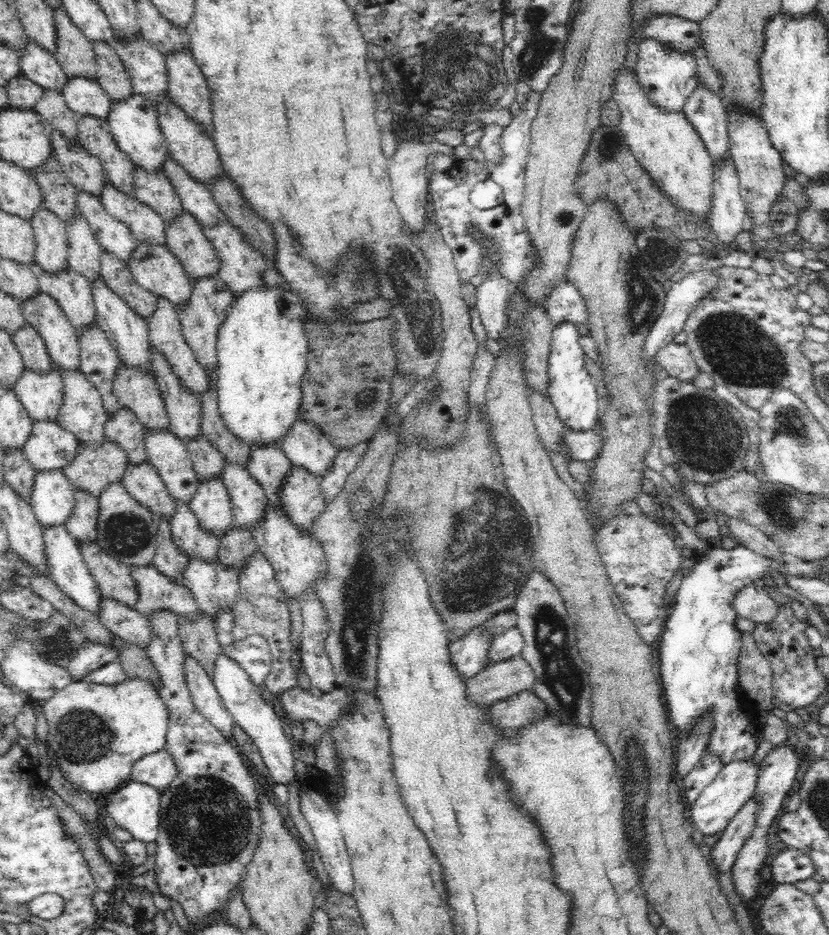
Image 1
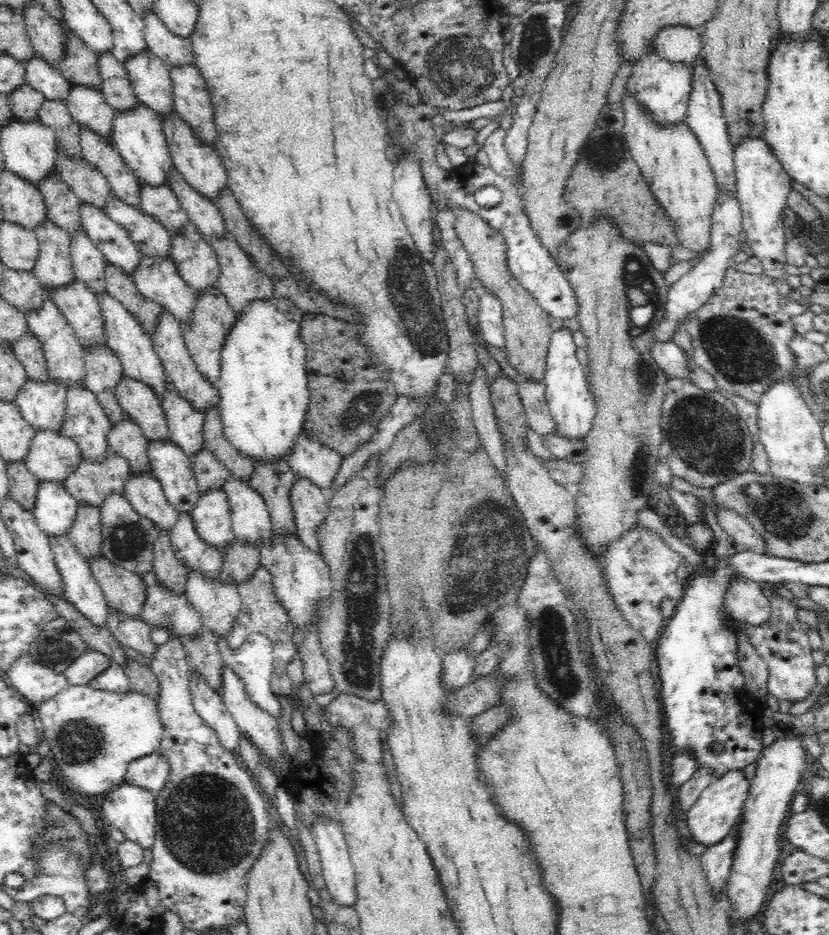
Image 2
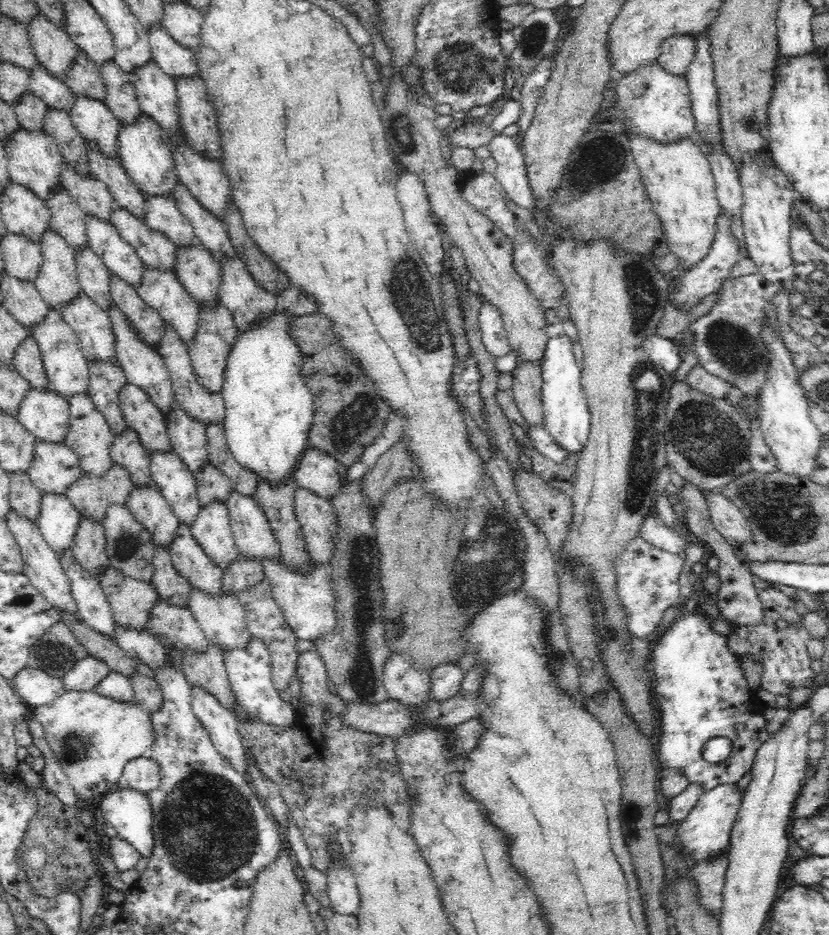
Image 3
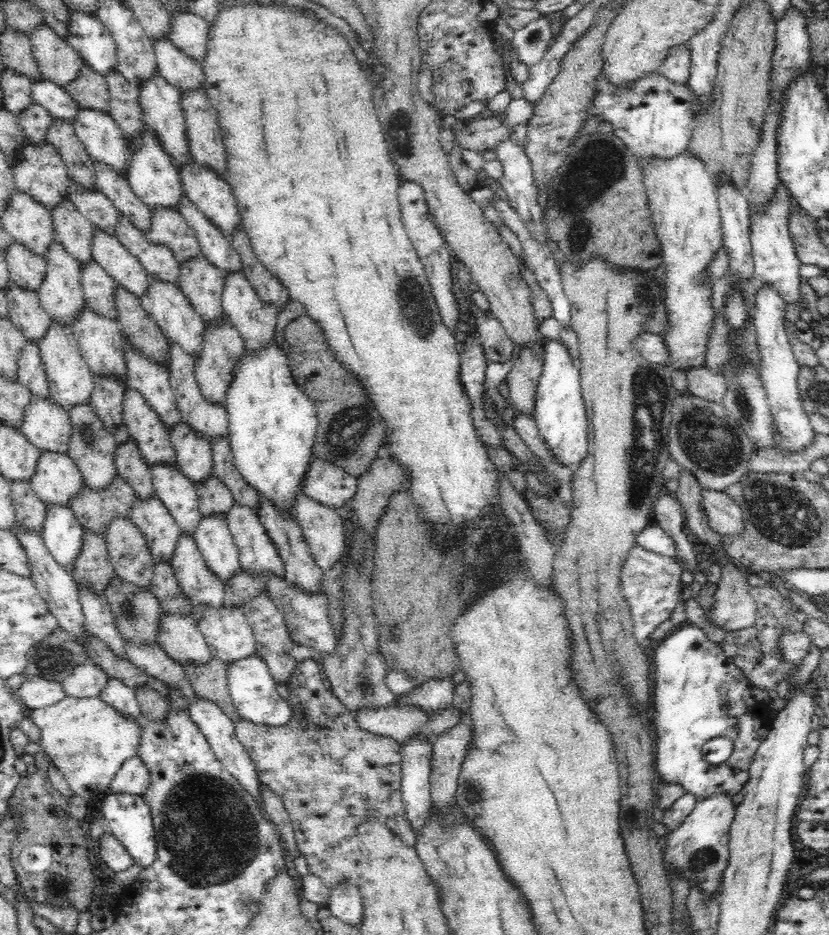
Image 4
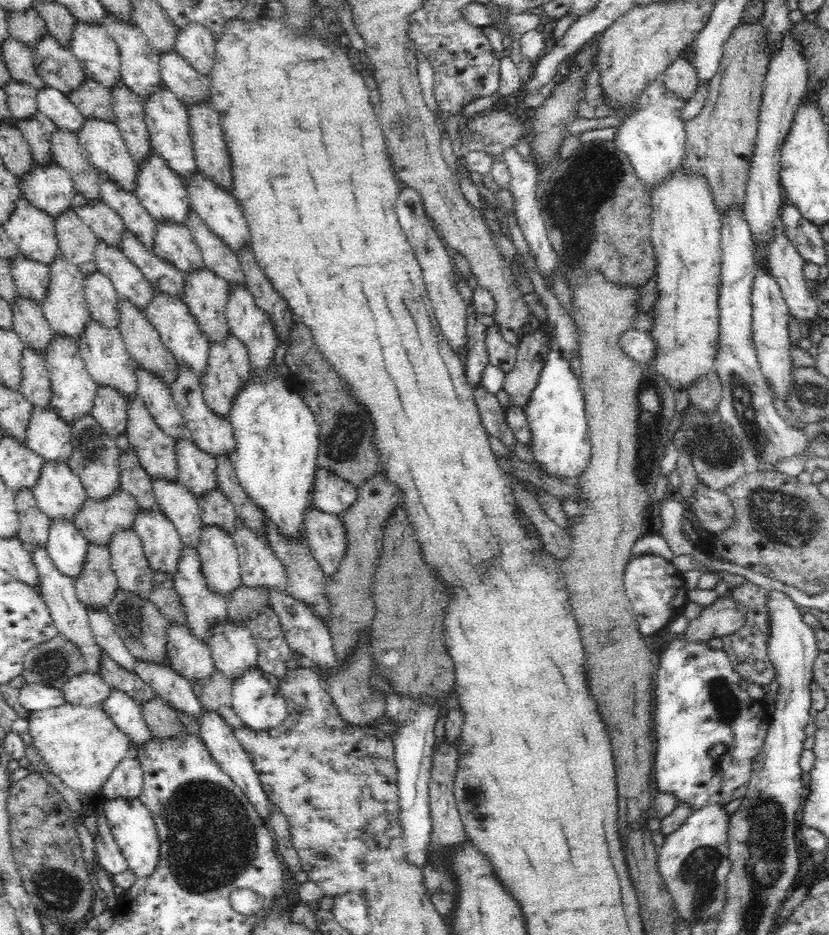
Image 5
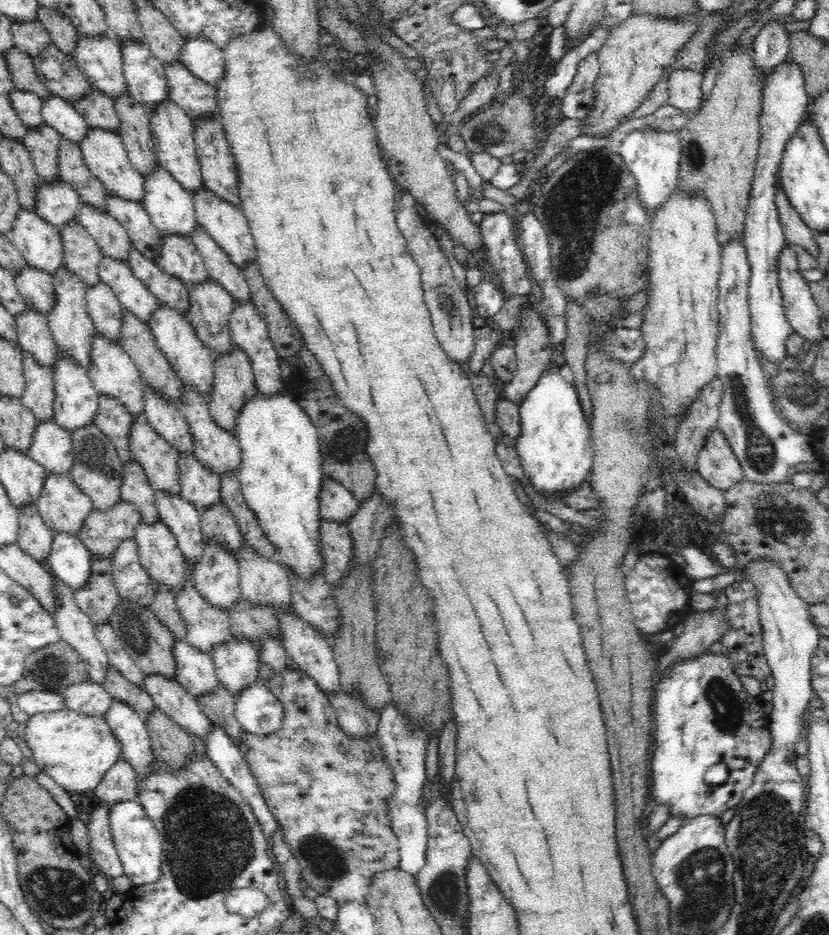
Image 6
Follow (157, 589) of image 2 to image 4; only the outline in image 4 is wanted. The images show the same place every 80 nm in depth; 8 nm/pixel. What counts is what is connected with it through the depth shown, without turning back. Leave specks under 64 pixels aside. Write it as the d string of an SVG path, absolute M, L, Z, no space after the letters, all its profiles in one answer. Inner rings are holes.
M163 612L157 642L168 657L179 662L180 666L208 664L212 658L210 647L192 614Z

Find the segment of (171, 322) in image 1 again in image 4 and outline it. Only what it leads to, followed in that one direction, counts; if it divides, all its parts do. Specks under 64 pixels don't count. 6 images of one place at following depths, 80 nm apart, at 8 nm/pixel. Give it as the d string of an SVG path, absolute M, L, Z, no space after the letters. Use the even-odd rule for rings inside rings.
M167 341L167 343L169 344L169 363L167 364L167 369L170 373L169 381L175 394L178 410L182 415L181 420L188 424L191 429L194 429L200 437L204 437L210 444L216 437L220 437L220 439L226 437L229 440L229 418L226 407L225 405L208 401L201 393L199 382L195 377L195 358L188 355L174 341Z

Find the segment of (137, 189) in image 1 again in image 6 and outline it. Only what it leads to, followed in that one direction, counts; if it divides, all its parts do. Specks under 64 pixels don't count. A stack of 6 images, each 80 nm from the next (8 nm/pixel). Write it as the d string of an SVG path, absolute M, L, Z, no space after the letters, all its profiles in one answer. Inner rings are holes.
M161 235L162 250L157 265L186 286L199 284L209 278L202 255L188 235Z

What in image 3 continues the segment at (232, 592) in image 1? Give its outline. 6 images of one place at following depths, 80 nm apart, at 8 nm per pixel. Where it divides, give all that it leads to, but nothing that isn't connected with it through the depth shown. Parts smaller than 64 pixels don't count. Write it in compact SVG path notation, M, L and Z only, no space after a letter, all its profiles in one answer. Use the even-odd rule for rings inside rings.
M191 588L187 606L209 643L221 650L244 648L254 637L245 630L245 608L237 594L211 596Z

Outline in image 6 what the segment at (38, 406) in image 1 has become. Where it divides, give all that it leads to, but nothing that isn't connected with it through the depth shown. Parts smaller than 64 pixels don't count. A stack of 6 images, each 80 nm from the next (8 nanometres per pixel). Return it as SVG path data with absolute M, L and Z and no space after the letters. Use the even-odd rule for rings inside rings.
M49 418L46 422L36 421L32 444L27 455L32 457L34 461L38 461L40 466L46 469L47 474L69 474L75 461L71 432L60 427L53 418Z

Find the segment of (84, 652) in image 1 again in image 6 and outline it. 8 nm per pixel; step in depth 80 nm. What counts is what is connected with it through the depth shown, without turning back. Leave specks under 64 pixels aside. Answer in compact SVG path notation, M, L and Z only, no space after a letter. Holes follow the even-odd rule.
M92 680L71 684L63 692L65 706L86 716L104 716L112 704L110 693Z

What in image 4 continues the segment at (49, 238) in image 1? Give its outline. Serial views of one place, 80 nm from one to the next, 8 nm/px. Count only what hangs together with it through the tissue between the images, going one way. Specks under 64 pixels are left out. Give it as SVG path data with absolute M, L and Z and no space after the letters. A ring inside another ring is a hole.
M56 240L52 241L51 246L48 247L47 253L43 257L47 267L44 280L40 283L37 290L41 305L54 322L71 328L73 320L87 304L81 285L81 265Z

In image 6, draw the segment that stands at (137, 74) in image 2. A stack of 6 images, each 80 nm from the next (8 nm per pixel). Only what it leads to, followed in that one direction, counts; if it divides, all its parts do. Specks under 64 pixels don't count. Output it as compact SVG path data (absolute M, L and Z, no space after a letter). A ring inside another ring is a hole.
M170 98L160 102L156 110L149 112L149 117L149 129L152 131L157 162L162 165L162 168L169 170L169 174L190 194L204 188L201 166L196 156L193 119L188 117L188 114Z

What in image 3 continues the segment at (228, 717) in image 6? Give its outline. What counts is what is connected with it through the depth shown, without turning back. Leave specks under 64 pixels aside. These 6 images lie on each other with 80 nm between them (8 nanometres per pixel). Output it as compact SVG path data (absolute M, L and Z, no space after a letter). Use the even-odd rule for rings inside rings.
M209 643L207 649L206 652L184 652L184 675L192 687L204 687L233 713L236 699L225 670L221 649L212 643Z

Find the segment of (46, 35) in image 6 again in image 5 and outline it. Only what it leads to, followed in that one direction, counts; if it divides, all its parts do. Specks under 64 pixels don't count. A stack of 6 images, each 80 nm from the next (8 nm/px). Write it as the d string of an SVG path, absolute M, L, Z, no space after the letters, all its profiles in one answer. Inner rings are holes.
M34 6L23 11L7 11L10 38L36 48L42 35L48 33L46 22Z

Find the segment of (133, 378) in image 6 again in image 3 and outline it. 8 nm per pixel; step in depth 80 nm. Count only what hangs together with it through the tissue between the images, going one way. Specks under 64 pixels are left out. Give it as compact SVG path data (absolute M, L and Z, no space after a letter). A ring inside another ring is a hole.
M84 291L63 306L61 315L77 335L88 362L116 361L112 321Z

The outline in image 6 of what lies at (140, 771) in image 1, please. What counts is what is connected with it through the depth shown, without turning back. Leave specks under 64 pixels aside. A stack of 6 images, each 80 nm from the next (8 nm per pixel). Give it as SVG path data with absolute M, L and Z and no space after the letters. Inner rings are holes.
M120 758L106 771L94 792L100 801L114 805L130 799L137 800L139 789L138 775L134 767L126 759Z

